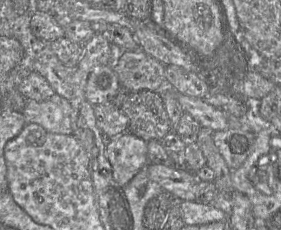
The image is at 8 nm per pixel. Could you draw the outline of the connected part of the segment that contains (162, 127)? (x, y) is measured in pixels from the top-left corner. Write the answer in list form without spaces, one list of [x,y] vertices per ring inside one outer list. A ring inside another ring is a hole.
[[[131,92],[120,106],[129,119],[128,131],[145,141],[162,140],[171,131],[162,92]]]

